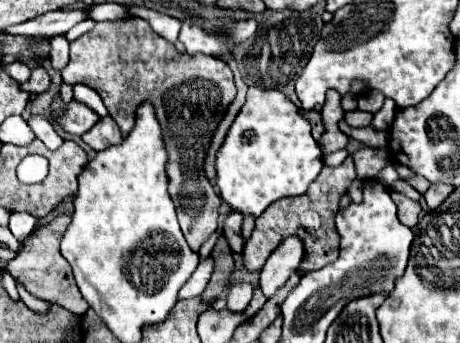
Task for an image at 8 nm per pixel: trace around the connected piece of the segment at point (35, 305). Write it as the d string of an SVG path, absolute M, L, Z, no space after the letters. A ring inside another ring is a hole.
M18 286L18 292L20 292L20 300L22 300L22 302L32 310L32 312L44 314L44 312L48 312L50 306L52 306L52 302L48 302L48 300L40 300L40 298L28 294L22 286Z

